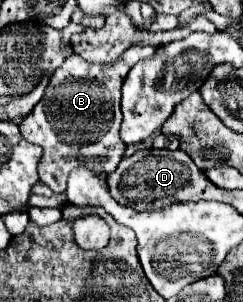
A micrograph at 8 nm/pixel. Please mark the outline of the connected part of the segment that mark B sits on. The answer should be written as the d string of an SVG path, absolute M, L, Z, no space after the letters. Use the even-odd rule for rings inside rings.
M131 46L123 52L125 60L115 60L113 64L105 66L105 80L101 80L101 72L97 76L95 68L87 68L87 72L81 76L61 76L61 68L53 72L49 88L45 90L41 102L19 124L23 138L43 148L43 156L39 160L39 182L59 194L67 188L67 176L71 168L77 168L79 164L95 168L95 172L103 174L117 170L117 164L121 162L127 148L127 144L119 136L121 84L135 62L153 56L155 50L157 48L153 46Z

